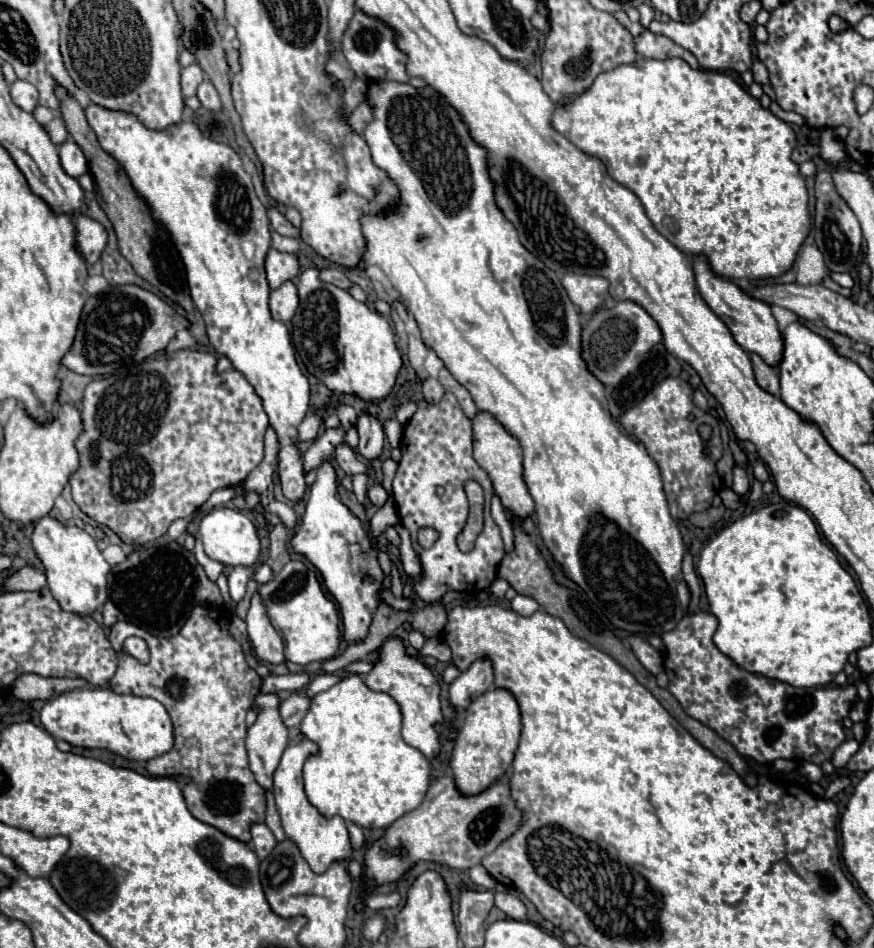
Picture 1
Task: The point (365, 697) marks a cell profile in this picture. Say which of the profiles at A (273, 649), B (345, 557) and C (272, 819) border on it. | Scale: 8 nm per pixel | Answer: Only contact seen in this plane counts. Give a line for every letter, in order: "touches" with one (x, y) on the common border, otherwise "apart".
A: apart
B: apart
C: apart

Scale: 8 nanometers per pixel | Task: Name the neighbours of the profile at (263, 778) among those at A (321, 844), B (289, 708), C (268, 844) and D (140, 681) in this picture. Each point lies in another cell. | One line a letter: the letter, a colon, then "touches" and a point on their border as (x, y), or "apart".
A: touches (276, 767)
B: touches (281, 717)
C: apart
D: touches (248, 762)

